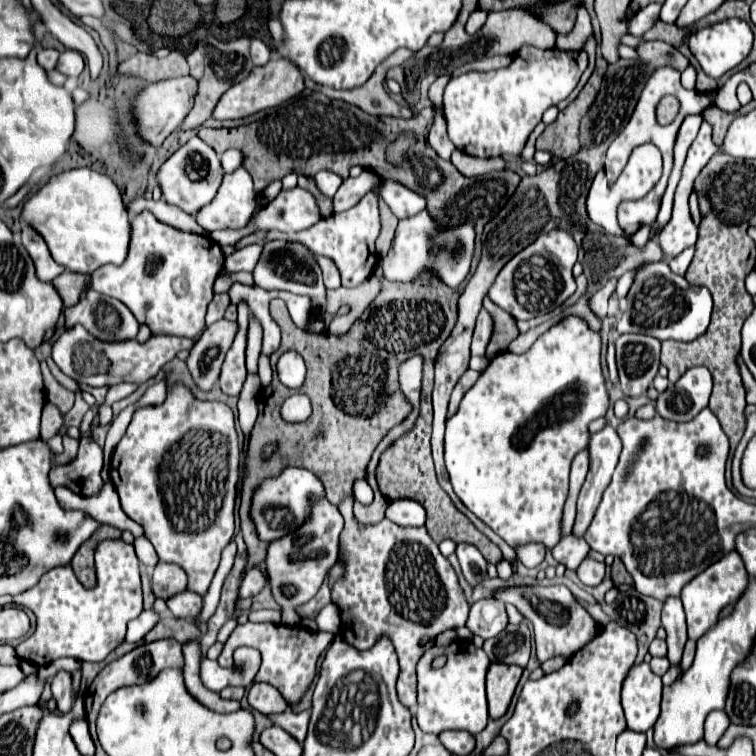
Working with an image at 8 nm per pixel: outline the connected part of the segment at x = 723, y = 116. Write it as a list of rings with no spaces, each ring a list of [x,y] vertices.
[[[711,105],[702,112],[702,116],[704,116],[704,120],[708,120],[712,124],[713,142],[718,144],[718,146],[722,146],[724,136],[728,132],[728,126],[736,118],[736,114],[726,114],[726,112],[720,110],[717,106]]]

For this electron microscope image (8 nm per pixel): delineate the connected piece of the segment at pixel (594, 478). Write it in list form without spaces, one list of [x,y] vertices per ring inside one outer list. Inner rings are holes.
[[[608,424],[604,430],[596,432],[590,438],[588,450],[590,450],[590,470],[578,496],[578,516],[572,530],[576,538],[584,538],[586,528],[594,518],[598,500],[602,500],[602,492],[606,490],[606,484],[610,484],[610,476],[616,468],[622,442],[618,440],[616,430]]]

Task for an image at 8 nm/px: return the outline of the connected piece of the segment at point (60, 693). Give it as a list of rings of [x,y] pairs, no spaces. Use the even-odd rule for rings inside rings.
[[[60,670],[52,678],[52,696],[58,702],[60,712],[70,712],[72,708],[72,672]]]

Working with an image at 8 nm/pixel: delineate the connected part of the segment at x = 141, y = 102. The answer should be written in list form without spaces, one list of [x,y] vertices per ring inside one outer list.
[[[180,76],[180,78],[148,84],[144,92],[138,96],[134,108],[142,138],[158,148],[182,124],[182,118],[188,116],[190,108],[194,106],[194,92],[198,92],[198,80],[192,76]]]

